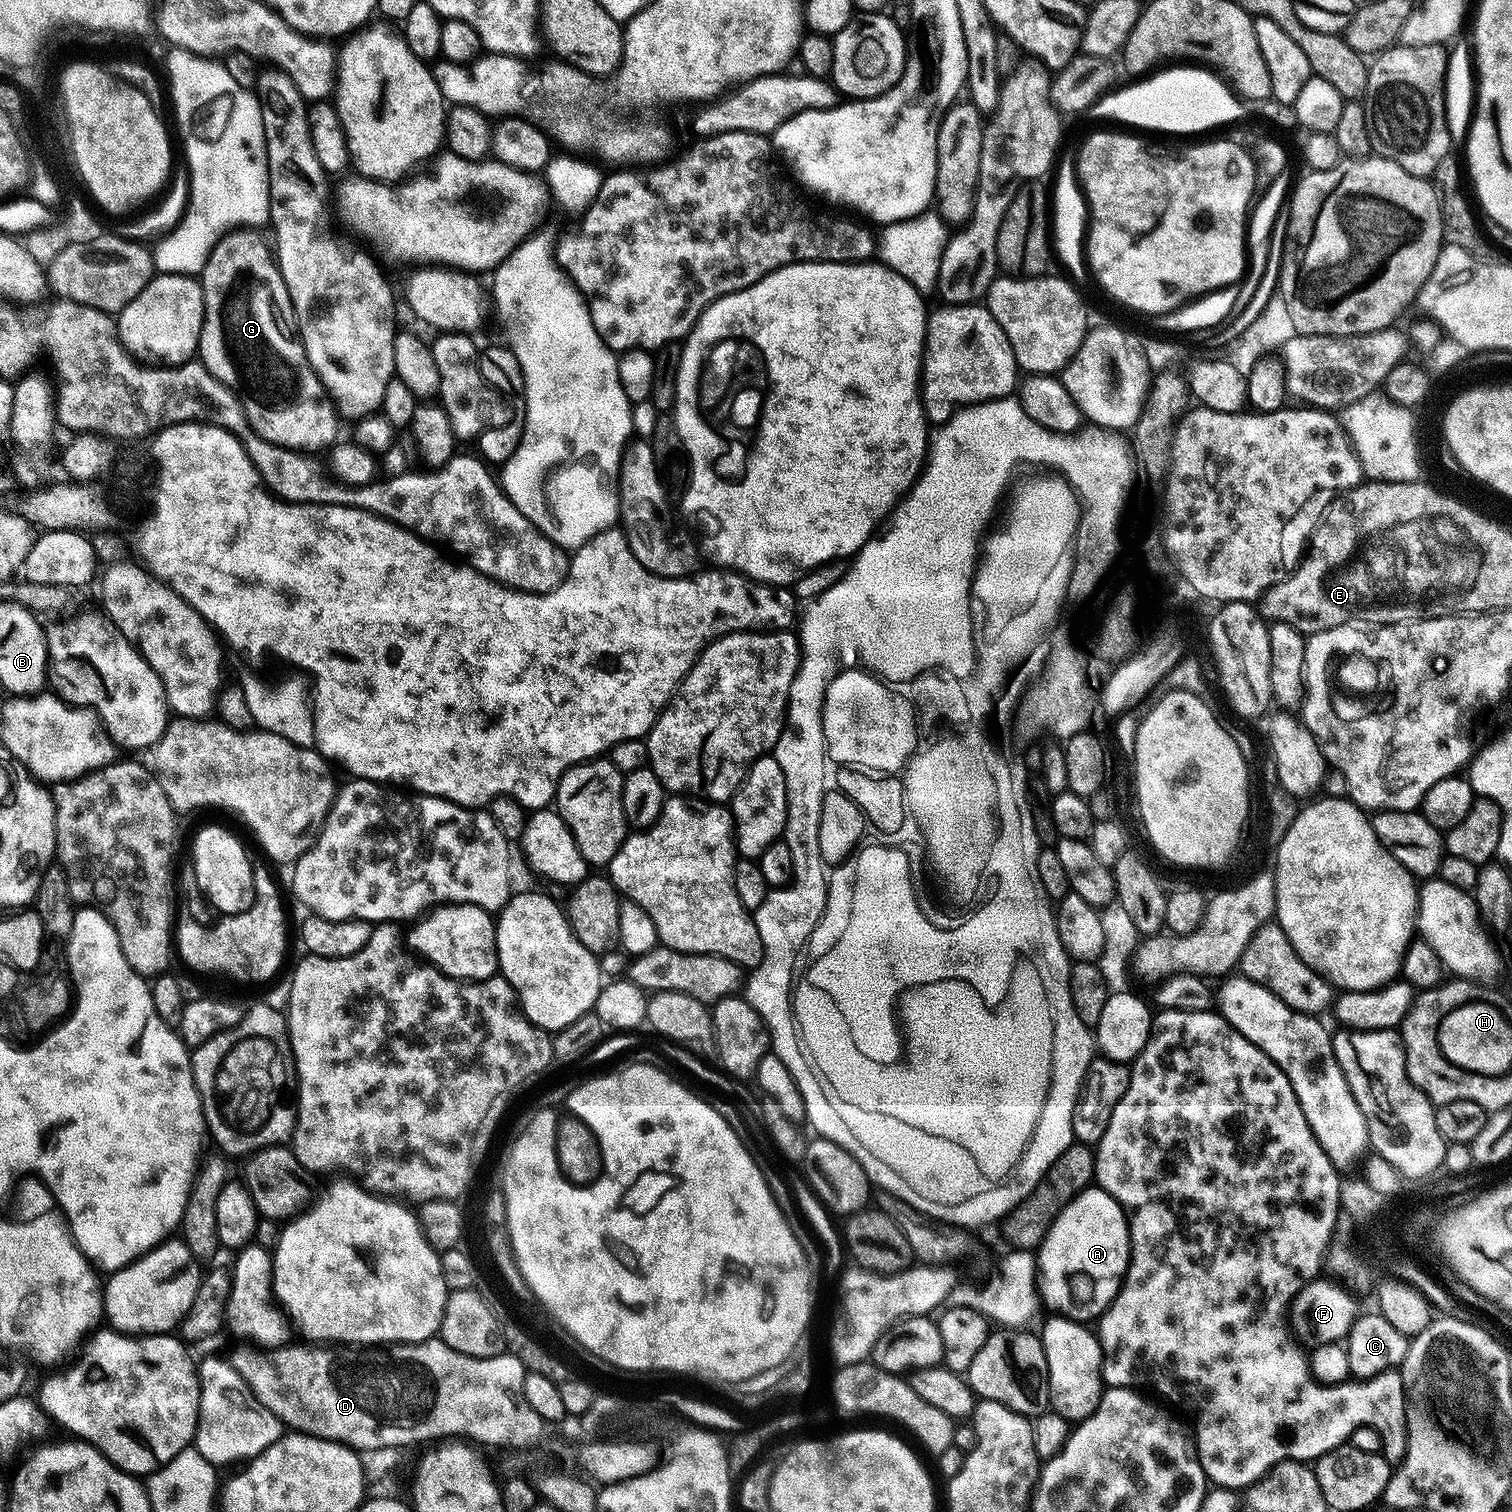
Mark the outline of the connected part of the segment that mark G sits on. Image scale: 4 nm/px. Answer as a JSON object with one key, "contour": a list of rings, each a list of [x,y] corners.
{"contour":[[[237,230],[235,232],[226,233],[214,246],[214,250],[210,254],[210,258],[206,262],[203,272],[199,273],[198,279],[204,288],[204,321],[202,322],[198,359],[200,363],[206,366],[206,370],[210,370],[210,374],[214,374],[214,378],[218,378],[218,382],[222,382],[240,399],[240,405],[246,414],[249,426],[251,426],[263,440],[271,444],[277,444],[283,448],[292,448],[295,452],[320,454],[337,443],[339,436],[336,435],[340,432],[342,420],[337,413],[335,404],[333,404],[330,397],[328,397],[328,392],[322,386],[318,374],[312,369],[310,362],[306,358],[306,350],[302,346],[302,342],[296,331],[296,315],[292,309],[290,294],[286,290],[286,282],[282,278],[279,266],[276,265],[274,252],[270,247],[269,241],[267,244],[267,242],[259,236],[260,234],[261,233],[256,230]]]}

